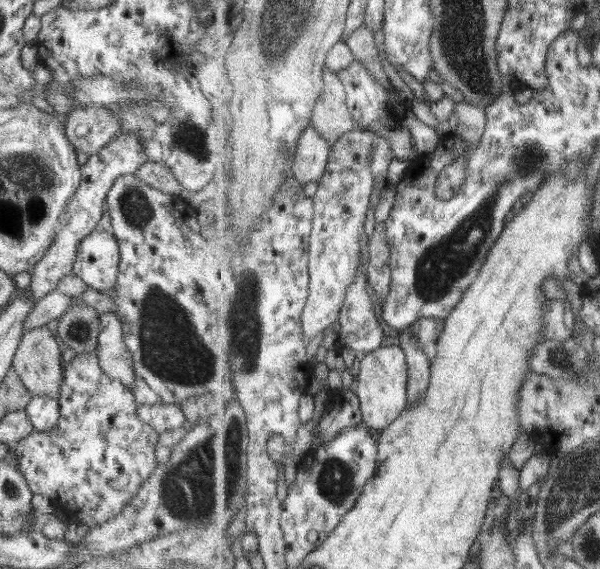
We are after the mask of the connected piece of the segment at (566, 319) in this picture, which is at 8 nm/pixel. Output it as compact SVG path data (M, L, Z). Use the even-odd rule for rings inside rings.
M552 300L548 311L547 340L565 341L573 338L577 329L577 315L567 300Z

